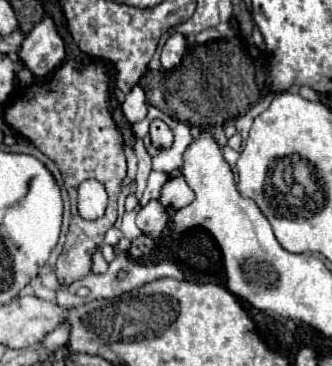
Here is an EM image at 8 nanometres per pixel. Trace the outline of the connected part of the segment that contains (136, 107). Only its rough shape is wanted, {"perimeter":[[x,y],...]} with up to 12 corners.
{"perimeter":[[136,85],[122,103],[130,123],[146,117],[146,95]]}

